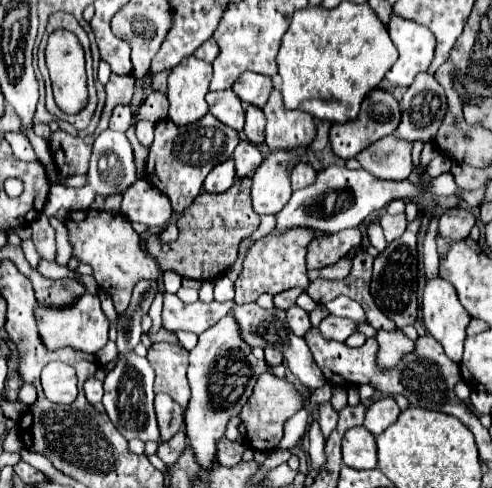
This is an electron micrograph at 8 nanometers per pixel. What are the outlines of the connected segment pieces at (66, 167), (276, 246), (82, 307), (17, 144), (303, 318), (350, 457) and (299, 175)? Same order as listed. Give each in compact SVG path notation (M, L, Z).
M60 129L51 133L49 151L61 177L87 173L94 139L95 135L74 137Z
M289 229L281 235L277 233L269 233L267 237L263 237L261 241L257 241L243 263L243 271L239 275L239 279L235 281L235 301L237 303L251 303L257 301L257 297L261 293L281 293L285 289L291 287L303 287L307 289L309 279L307 279L307 269L305 269L305 253L307 253L307 243L313 239L315 235L309 229Z
M85 293L83 297L77 299L77 303L73 307L67 307L67 309L39 307L37 313L39 313L37 317L41 317L39 331L41 331L41 337L43 337L43 343L47 349L49 347L57 349L57 347L69 345L69 347L85 351L85 353L97 353L109 341L109 335L107 335L109 333L109 319L101 309L99 295Z
M5 133L3 137L11 145L17 159L21 159L21 161L37 161L37 155L35 155L33 147L31 147L29 139L23 137L23 133Z
M293 305L291 309L287 309L287 321L293 329L293 333L297 337L303 337L303 333L307 333L307 329L311 329L311 321L309 321L309 313L303 311L301 307Z
M353 427L343 437L343 463L353 469L375 469L377 445L365 427Z
M299 161L291 169L291 185L293 185L293 189L303 189L305 185L309 185L313 181L315 181L315 169L309 163Z

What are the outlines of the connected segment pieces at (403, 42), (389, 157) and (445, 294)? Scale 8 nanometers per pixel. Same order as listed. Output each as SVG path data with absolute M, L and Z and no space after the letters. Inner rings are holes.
M393 15L389 23L389 35L399 51L399 59L387 73L387 79L393 85L409 87L417 73L427 71L435 53L433 33L413 21Z
M387 135L357 155L357 161L365 171L379 179L403 181L413 173L411 143Z
M435 277L431 281L427 281L425 285L425 293L423 293L423 323L425 323L425 329L443 345L445 349L445 355L459 363L461 361L461 355L463 355L464 341L465 341L465 329L471 321L471 315L465 311L465 307L459 303L459 297L457 297L457 291L455 287L441 279L441 277Z

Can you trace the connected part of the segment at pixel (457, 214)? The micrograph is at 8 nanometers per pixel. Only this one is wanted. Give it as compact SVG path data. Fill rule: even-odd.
M455 207L455 209L445 211L439 221L439 239L437 239L439 255L443 257L447 253L449 243L453 243L457 239L465 239L473 225L475 225L475 217L469 209Z

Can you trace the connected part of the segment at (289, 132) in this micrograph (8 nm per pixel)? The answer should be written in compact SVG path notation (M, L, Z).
M273 89L267 105L263 107L267 119L267 139L271 151L275 149L295 149L309 147L315 139L315 121L309 113L299 113L299 109L289 111L281 101L281 91Z

